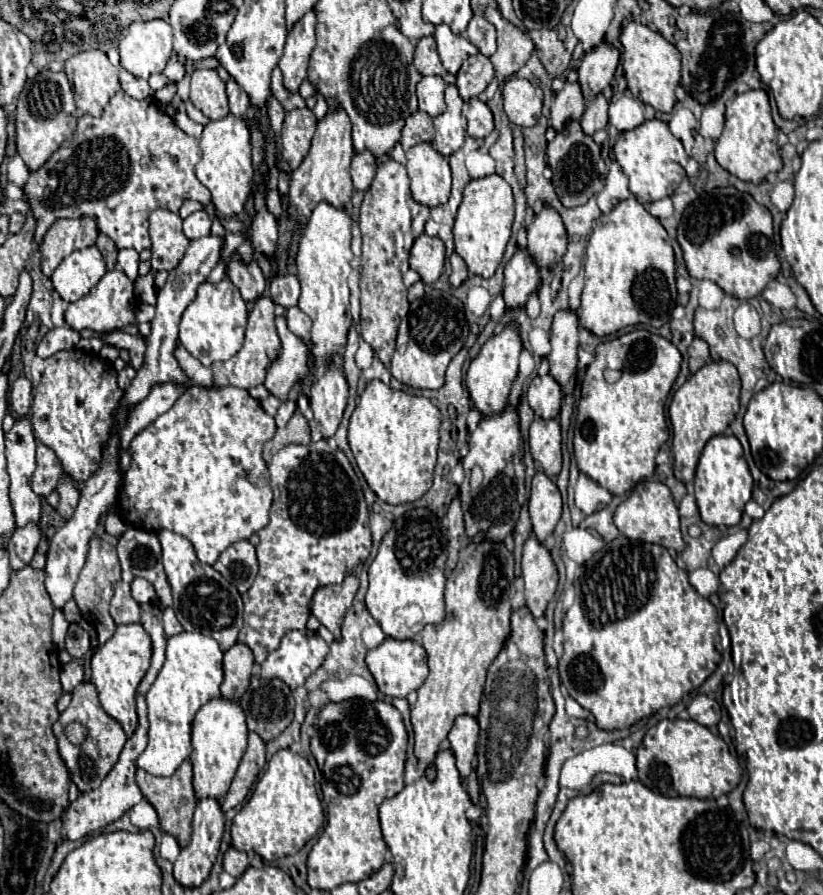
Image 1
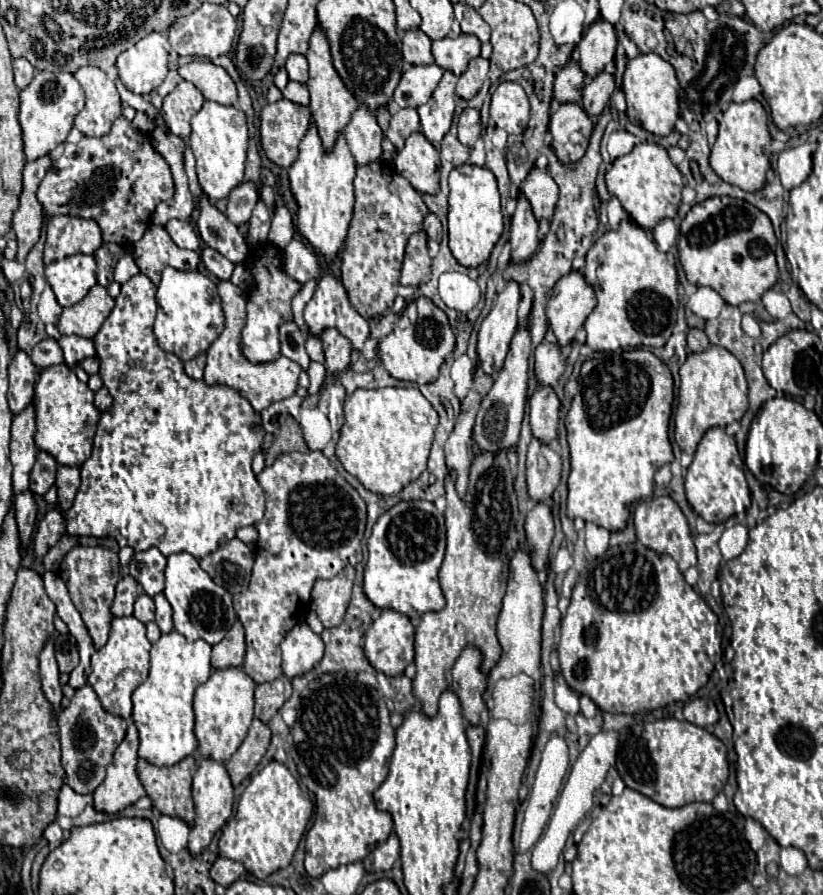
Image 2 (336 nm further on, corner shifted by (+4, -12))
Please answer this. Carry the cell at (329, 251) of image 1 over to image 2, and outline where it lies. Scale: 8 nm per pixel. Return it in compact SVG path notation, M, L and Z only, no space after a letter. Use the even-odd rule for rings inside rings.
M310 123L304 139L300 141L298 159L288 169L288 175L292 193L298 201L298 231L326 263L332 263L346 239L354 209L352 181L356 175L356 161L344 141L344 133L338 133L334 147L328 151L322 147L318 129Z

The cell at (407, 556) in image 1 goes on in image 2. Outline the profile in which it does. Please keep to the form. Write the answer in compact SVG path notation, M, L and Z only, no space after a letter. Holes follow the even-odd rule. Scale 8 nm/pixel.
M400 501L382 513L368 539L364 593L380 609L396 609L412 621L446 605L438 583L438 569L446 549L444 515L430 501Z

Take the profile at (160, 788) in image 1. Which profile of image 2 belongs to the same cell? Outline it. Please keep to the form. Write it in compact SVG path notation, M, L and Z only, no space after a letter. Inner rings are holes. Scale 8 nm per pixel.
M186 757L170 767L154 767L144 759L138 761L140 781L152 799L154 807L162 815L180 817L190 827L194 825L194 801L192 801L192 773L196 769L194 757Z

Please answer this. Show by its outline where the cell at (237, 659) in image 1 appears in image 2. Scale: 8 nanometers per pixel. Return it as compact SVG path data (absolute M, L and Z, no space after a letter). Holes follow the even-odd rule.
M236 621L234 627L230 627L230 631L224 635L224 639L212 647L212 667L214 669L242 667L244 653L246 653L244 629L242 623Z

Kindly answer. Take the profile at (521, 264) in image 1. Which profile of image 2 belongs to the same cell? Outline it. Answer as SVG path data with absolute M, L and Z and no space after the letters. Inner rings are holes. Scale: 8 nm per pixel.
M518 195L518 207L512 215L512 227L510 227L510 245L512 245L512 261L526 261L534 255L536 247L538 247L538 219L532 213L532 207L528 203L528 199L522 195Z

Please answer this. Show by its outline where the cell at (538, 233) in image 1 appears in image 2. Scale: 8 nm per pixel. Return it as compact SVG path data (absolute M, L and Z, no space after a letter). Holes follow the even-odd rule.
M532 167L528 177L522 183L522 191L532 205L536 219L550 219L558 201L558 185L550 177L548 171Z

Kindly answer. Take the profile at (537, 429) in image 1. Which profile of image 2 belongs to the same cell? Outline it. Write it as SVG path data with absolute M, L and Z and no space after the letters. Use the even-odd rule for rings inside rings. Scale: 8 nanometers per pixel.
M540 385L528 399L528 405L530 405L532 433L542 443L554 441L558 433L558 421L560 421L560 399L554 393L554 389Z

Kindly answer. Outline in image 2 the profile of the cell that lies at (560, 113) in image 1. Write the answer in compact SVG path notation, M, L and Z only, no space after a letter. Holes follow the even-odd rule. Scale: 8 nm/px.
M570 59L554 79L554 99L560 103L582 103L582 89L586 85L586 73L580 69L580 63L576 59Z

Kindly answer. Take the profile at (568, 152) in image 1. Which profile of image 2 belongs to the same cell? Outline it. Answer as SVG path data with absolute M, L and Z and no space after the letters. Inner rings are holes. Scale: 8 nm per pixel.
M562 103L550 119L550 133L552 133L552 149L556 151L558 159L564 163L576 161L584 155L588 147L592 121L582 105Z

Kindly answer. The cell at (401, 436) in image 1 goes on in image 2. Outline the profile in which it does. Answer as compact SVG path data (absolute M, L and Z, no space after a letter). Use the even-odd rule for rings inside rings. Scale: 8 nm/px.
M416 387L356 389L344 403L344 425L336 457L344 469L376 495L396 495L426 471L438 413Z

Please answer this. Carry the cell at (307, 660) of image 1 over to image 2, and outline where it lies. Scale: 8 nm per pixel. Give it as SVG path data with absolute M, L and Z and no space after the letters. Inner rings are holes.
M298 623L286 633L282 641L282 671L284 675L298 677L314 669L324 655L324 643L306 623Z

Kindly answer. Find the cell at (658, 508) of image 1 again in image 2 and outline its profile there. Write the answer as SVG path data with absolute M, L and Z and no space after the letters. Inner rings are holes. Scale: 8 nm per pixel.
M650 497L636 505L634 511L634 525L636 525L636 537L642 545L656 553L666 553L676 559L680 571L686 571L688 567L696 565L696 547L692 541L692 533L688 527L688 521L674 499L670 497Z

